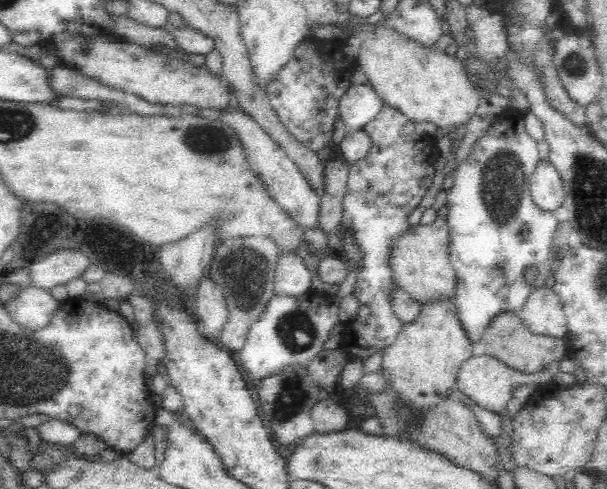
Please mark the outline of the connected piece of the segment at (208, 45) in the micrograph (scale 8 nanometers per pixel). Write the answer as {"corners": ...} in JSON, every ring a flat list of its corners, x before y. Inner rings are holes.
{"corners":[[167,21,162,26,156,27,164,31,164,33,168,33,176,42,177,48,190,54,206,55,215,48,215,42,209,36,206,36,206,34,187,22,185,22,184,26,174,26,174,24]]}

